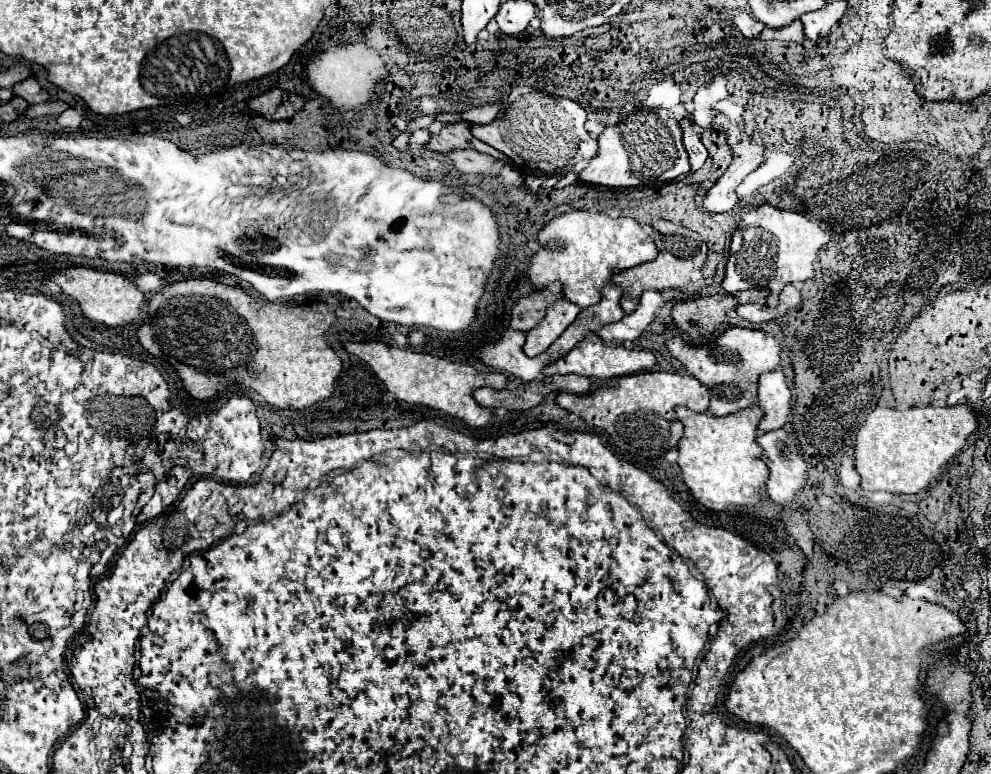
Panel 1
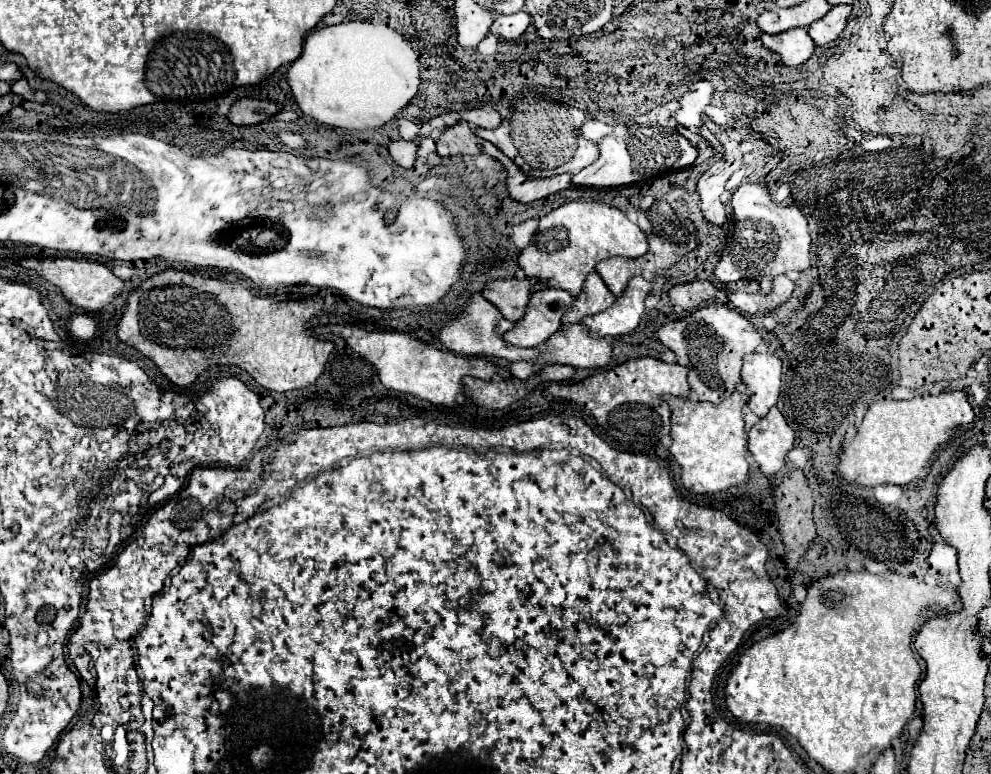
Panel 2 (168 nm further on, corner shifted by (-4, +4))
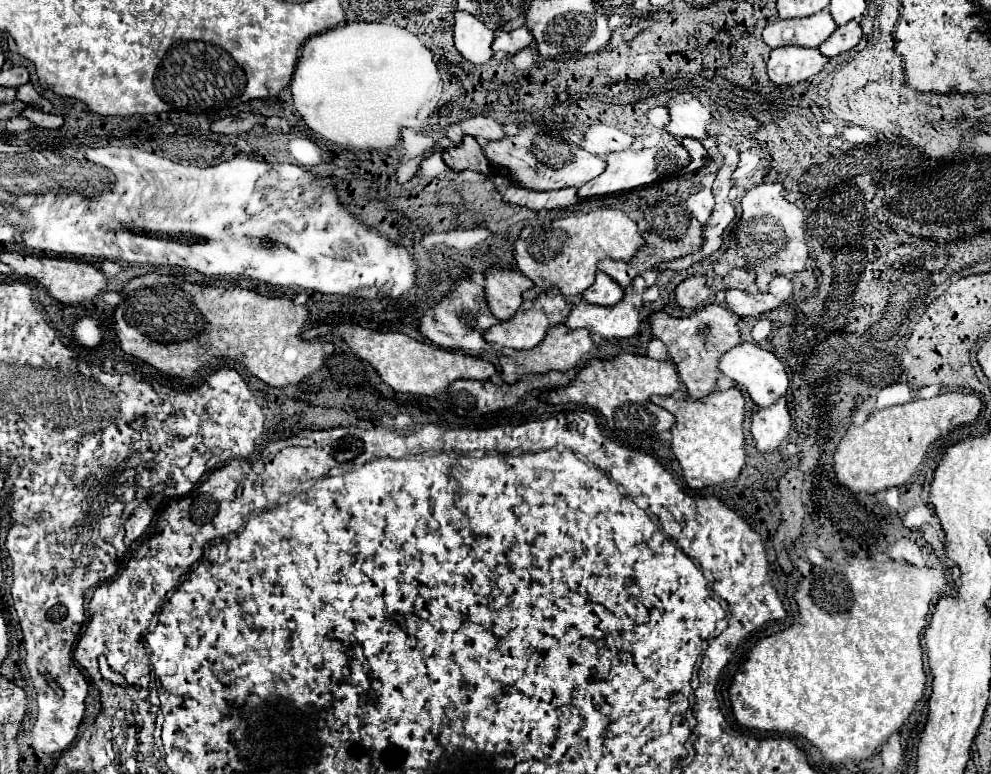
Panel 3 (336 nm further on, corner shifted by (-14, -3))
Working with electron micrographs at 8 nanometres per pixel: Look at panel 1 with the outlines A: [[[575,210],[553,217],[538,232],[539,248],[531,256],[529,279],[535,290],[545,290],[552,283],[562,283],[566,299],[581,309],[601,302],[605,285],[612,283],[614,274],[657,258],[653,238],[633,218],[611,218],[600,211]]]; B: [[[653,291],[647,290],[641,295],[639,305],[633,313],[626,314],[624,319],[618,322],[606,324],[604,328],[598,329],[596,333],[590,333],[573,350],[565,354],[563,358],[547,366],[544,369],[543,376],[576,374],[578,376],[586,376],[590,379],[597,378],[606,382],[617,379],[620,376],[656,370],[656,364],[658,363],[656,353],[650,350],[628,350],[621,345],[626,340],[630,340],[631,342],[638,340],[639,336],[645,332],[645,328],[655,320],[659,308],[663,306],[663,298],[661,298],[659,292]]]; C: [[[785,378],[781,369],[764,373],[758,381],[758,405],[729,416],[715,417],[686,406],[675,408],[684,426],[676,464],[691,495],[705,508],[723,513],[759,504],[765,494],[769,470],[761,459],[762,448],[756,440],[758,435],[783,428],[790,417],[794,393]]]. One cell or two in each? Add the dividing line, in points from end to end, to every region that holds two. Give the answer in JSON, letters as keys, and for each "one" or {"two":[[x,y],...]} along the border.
{"A":"one","B":{"two":[[596,332],[605,343],[621,345]]},"C":{"two":[[758,405],[763,412],[757,424],[756,432],[758,434]]}}

